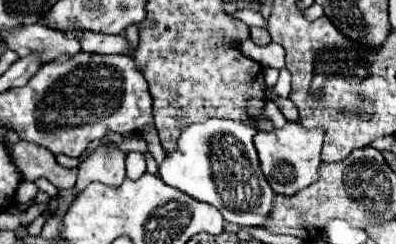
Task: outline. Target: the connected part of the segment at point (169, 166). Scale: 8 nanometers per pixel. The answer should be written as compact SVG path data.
M215 117L205 123L193 123L179 135L177 149L165 155L159 165L159 177L163 183L191 195L193 199L211 203L229 223L237 223L241 227L261 227L263 217L271 211L273 189L259 165L253 145L255 133L255 127L247 127L247 123L233 119Z

